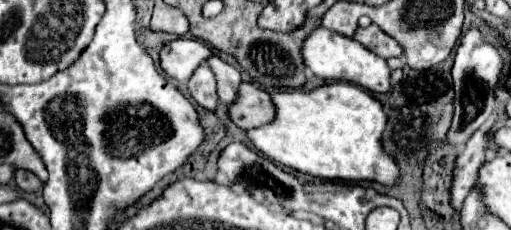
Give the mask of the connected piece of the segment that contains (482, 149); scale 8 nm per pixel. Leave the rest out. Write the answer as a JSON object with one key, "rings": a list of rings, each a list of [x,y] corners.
{"rings":[[[480,128],[472,134],[472,138],[466,142],[462,154],[456,160],[454,182],[452,182],[452,204],[456,210],[462,208],[468,190],[472,190],[472,186],[478,180],[478,170],[486,160],[488,144],[490,144],[490,134]]]}

